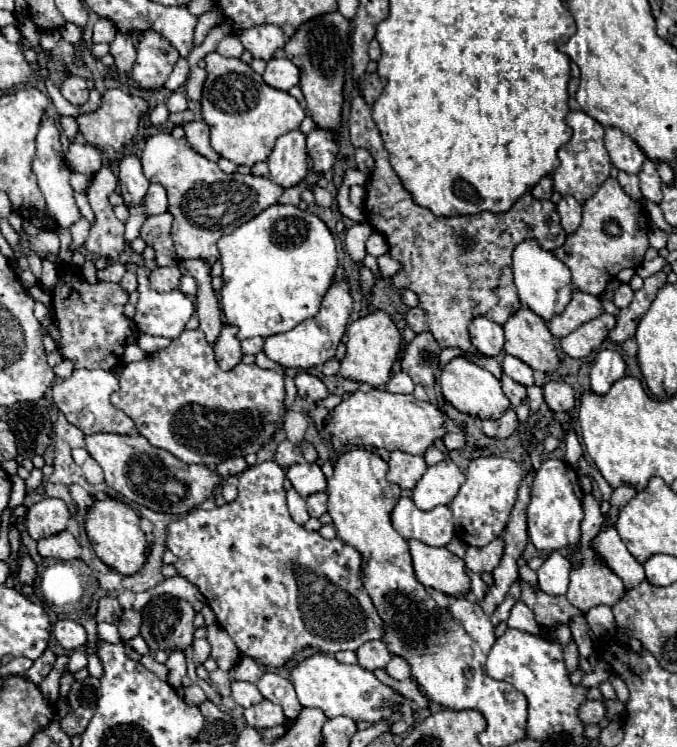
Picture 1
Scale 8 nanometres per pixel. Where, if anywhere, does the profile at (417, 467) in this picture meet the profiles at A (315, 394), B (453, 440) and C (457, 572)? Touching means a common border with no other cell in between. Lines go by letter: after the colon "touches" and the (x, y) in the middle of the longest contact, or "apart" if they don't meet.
A: apart
B: apart
C: apart

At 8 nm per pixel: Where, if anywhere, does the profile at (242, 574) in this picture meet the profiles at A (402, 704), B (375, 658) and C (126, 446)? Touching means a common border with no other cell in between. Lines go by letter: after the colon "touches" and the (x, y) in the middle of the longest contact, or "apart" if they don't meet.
A: touches (322, 652)
B: touches (367, 641)
C: touches (189, 510)

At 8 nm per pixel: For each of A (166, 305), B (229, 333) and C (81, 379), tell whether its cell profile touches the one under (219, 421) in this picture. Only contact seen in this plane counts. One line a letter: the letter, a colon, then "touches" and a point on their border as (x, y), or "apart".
A: touches (178, 335)
B: touches (219, 364)
C: touches (121, 409)

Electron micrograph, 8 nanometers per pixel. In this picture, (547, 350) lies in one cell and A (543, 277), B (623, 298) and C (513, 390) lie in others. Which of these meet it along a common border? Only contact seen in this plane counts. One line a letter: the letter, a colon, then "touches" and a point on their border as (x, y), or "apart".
A: touches (534, 311)
B: apart
C: apart

